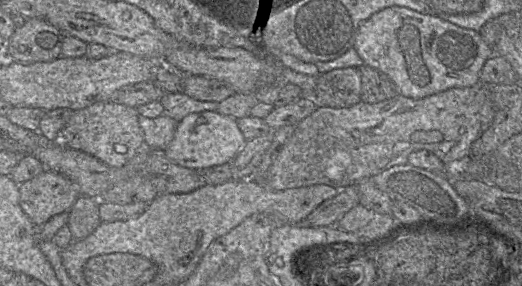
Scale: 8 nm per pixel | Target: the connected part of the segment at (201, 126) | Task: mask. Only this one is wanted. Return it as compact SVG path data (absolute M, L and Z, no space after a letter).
M217 111L191 113L178 122L173 140L164 150L174 163L196 171L232 162L246 143L237 120Z

